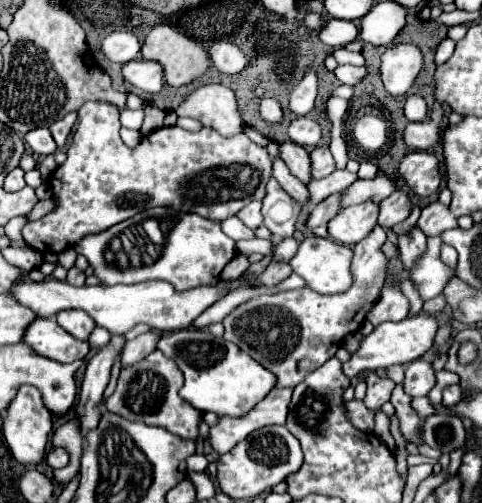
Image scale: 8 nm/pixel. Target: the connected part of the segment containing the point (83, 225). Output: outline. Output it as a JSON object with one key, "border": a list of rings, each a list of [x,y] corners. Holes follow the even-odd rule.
{"border":[[[91,101],[79,109],[79,127],[69,145],[67,161],[49,177],[59,205],[21,231],[25,243],[35,251],[61,253],[85,235],[105,231],[151,207],[173,207],[223,221],[247,203],[265,197],[271,157],[245,133],[223,137],[207,127],[197,133],[165,127],[151,131],[135,149],[129,149],[119,137],[119,116],[119,109],[111,103]],[[87,183],[93,183],[93,201]]]}

